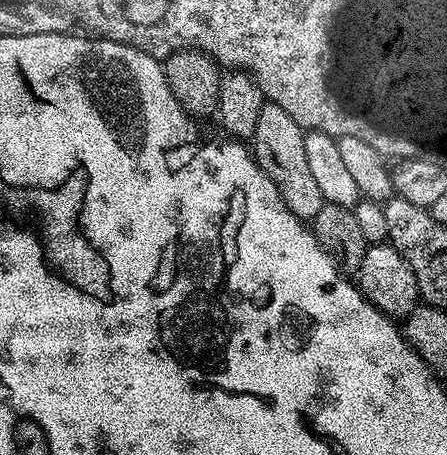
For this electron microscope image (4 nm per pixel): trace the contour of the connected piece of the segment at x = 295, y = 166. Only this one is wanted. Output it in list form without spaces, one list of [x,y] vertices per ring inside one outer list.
[[[266,102],[262,106],[262,114],[258,116],[258,126],[250,141],[250,148],[260,168],[278,186],[288,209],[298,219],[310,222],[316,217],[318,210],[322,210],[326,201],[322,190],[318,190],[318,182],[314,179],[310,161],[306,158],[304,133],[305,129],[294,118],[290,118],[290,114],[282,110],[282,106]]]

